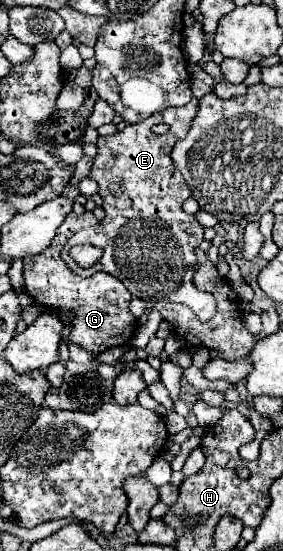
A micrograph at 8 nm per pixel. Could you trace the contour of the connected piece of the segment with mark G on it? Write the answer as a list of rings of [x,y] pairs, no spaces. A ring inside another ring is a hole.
[[[92,212],[84,214],[70,214],[64,224],[60,226],[58,234],[54,236],[52,244],[42,250],[38,256],[28,256],[24,260],[24,288],[30,298],[38,306],[50,308],[50,310],[68,310],[74,314],[72,320],[72,332],[70,332],[70,344],[76,344],[88,352],[104,352],[114,346],[124,346],[132,340],[136,330],[136,316],[130,312],[130,292],[114,280],[114,276],[108,276],[104,272],[98,272],[86,280],[78,278],[60,258],[60,250],[66,244],[66,240],[84,226],[98,224],[96,216]]]

